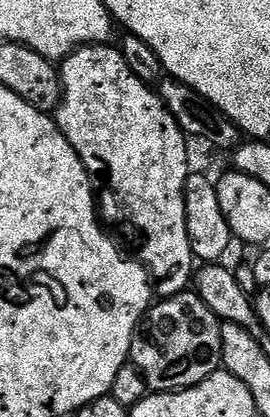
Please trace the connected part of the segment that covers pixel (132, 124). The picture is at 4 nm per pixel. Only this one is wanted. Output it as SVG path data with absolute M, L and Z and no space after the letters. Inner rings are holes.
M116 46L78 47L59 70L61 103L55 112L57 128L67 137L90 176L97 181L102 179L125 202L134 225L145 238L139 259L153 280L156 294L182 294L194 282L195 274L185 208L185 182L190 174L185 132L171 117L160 94L128 68Z

